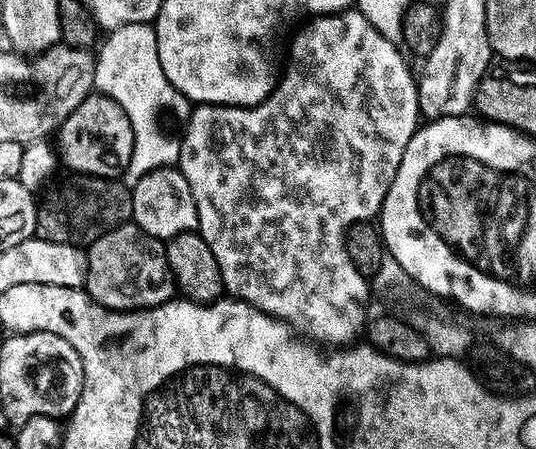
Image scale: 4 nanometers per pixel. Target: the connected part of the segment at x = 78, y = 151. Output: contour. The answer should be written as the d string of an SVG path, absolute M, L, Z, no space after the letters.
M89 94L82 105L59 124L59 135L58 155L69 172L116 177L128 168L130 153L134 149L132 126L124 110L102 94Z

